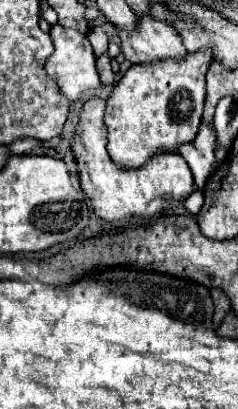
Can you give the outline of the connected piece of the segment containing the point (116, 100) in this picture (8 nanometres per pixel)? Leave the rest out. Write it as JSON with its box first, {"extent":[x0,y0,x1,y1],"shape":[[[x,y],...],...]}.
{"extent":[104,49,212,169],"shape":[[[200,49],[188,61],[156,61],[152,65],[132,65],[114,87],[104,123],[108,127],[108,155],[116,165],[140,169],[158,153],[178,153],[184,143],[196,139],[206,99],[206,71],[212,53]]]}

